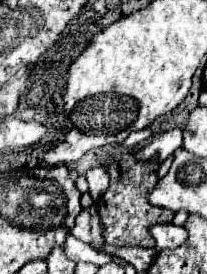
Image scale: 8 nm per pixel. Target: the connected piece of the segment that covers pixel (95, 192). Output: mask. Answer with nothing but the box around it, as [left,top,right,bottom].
[85,167,109,201]

